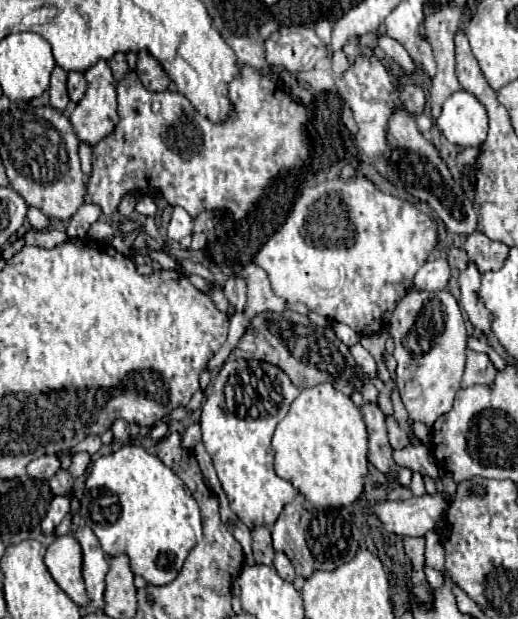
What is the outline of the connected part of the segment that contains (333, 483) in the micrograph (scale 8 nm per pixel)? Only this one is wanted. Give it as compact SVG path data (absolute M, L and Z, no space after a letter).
M321 383L309 389L301 389L297 399L291 403L287 417L277 425L273 435L275 451L275 473L289 481L303 497L305 509L315 507L349 507L363 491L363 481L367 475L367 429L363 415L353 405L353 401L339 393L331 383Z

